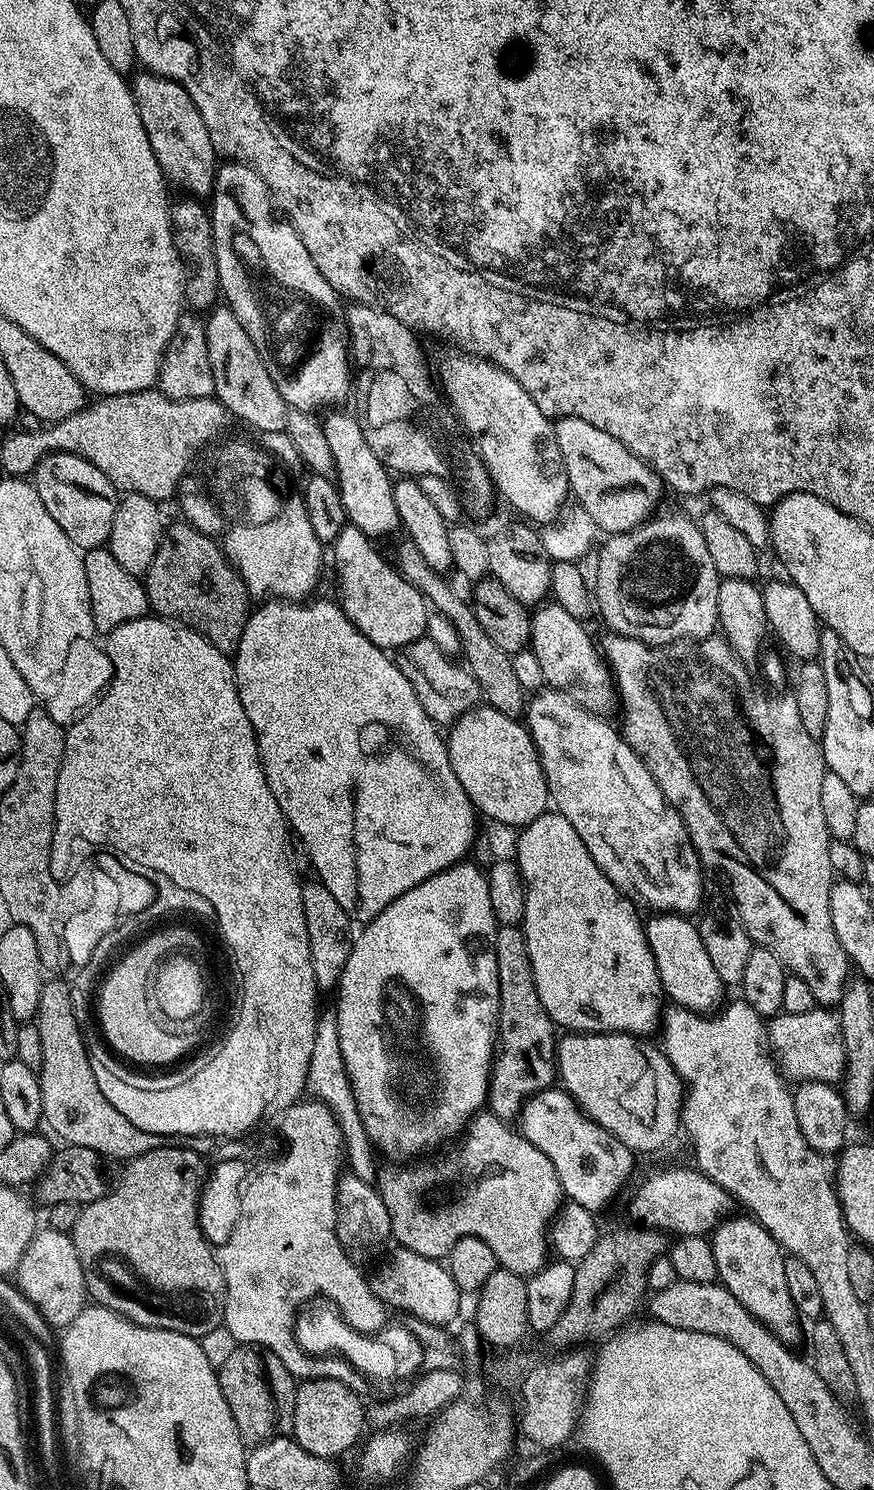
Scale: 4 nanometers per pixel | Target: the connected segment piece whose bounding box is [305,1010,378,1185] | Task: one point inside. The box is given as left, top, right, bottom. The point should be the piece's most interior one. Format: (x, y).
(328, 1080)

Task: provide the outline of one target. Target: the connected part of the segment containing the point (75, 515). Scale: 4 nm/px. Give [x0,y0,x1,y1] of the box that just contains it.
[34,452,118,550]

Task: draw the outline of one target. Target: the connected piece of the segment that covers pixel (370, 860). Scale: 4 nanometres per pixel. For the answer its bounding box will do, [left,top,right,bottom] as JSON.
[234,598,478,922]

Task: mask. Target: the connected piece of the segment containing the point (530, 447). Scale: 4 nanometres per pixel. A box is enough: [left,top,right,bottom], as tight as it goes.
[438,350,570,526]

